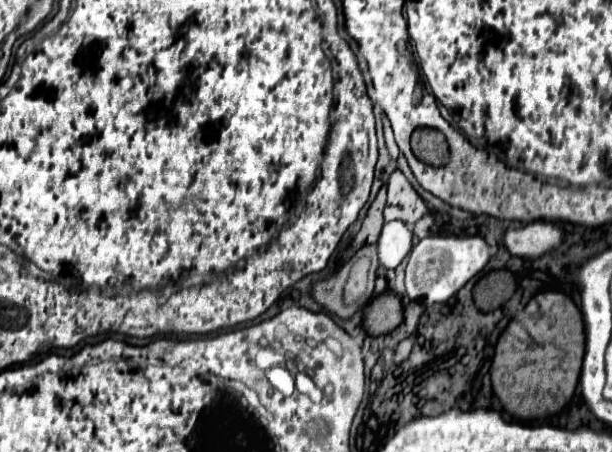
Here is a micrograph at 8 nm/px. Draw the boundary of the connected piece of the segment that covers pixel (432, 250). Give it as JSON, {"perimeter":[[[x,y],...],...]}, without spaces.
{"perimeter":[[[425,237],[421,239],[407,261],[405,289],[411,301],[433,305],[449,301],[461,287],[467,285],[489,263],[491,251],[483,237]]]}

